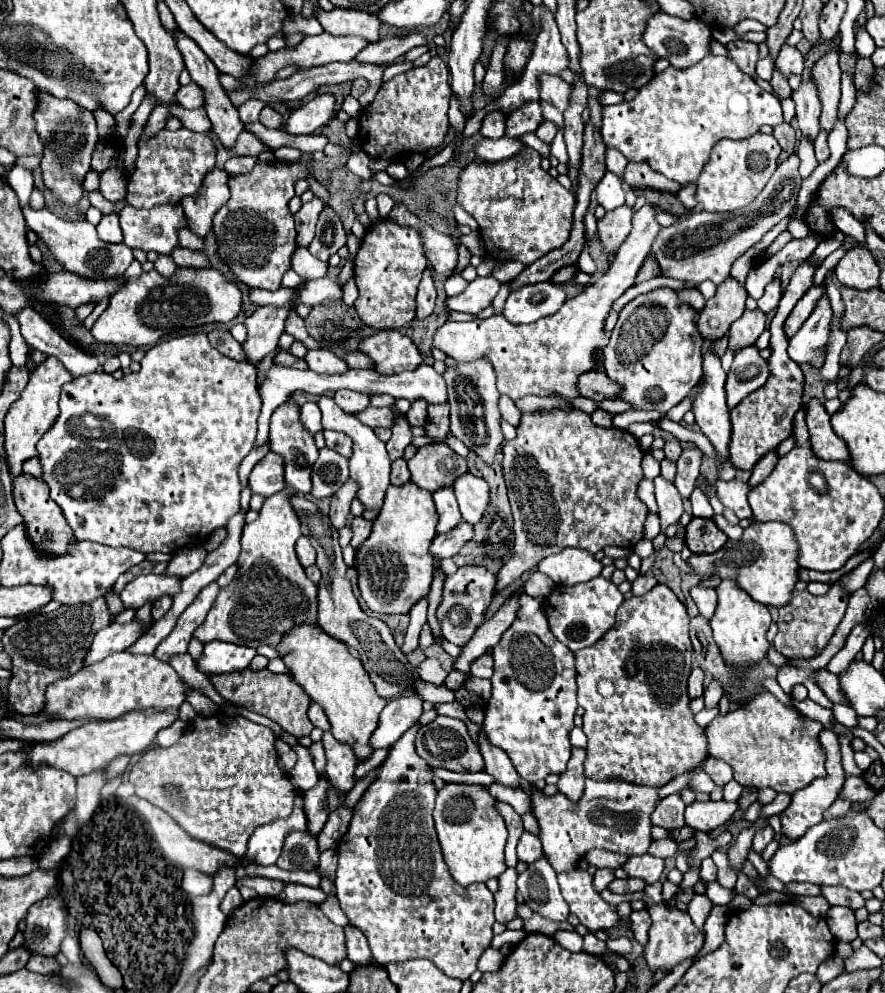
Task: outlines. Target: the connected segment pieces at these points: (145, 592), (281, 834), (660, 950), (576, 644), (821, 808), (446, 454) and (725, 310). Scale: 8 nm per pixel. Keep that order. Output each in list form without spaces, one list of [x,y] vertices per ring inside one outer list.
[[[140,575],[122,591],[124,609],[140,609],[146,601],[156,601],[162,595],[174,597],[180,591],[180,581],[168,575]]]
[[[296,795],[294,799],[294,809],[290,817],[286,819],[276,819],[272,823],[260,825],[248,843],[248,853],[246,859],[254,861],[258,865],[274,865],[276,859],[282,853],[284,847],[284,837],[292,831],[304,831],[308,833],[308,821],[304,813],[304,799],[302,795]]]
[[[607,888],[601,893],[601,897],[608,903],[614,906],[618,906],[624,901],[643,900],[648,903],[648,913],[652,917],[652,927],[650,927],[650,939],[648,939],[648,945],[644,947],[644,957],[646,957],[646,963],[648,967],[656,973],[658,969],[662,967],[668,967],[672,969],[676,963],[692,957],[692,955],[698,955],[698,951],[702,949],[702,943],[704,943],[704,933],[692,923],[690,915],[686,911],[680,911],[678,907],[676,909],[668,909],[668,905],[662,901],[662,903],[652,903],[644,893],[629,893],[627,895],[617,895],[610,892]]]
[[[594,577],[586,583],[562,587],[562,597],[553,597],[551,601],[560,605],[546,605],[546,615],[552,633],[564,643],[570,651],[578,651],[594,645],[616,621],[616,611],[624,601],[624,595],[612,585],[610,579]]]
[[[824,729],[822,735],[820,735],[820,741],[824,745],[824,751],[826,751],[826,769],[828,769],[828,775],[824,779],[816,779],[812,781],[810,785],[806,785],[804,789],[798,789],[792,793],[792,799],[790,799],[790,805],[780,813],[780,823],[782,823],[782,835],[786,835],[790,841],[796,841],[800,839],[806,829],[810,829],[812,825],[820,823],[826,819],[826,811],[828,807],[834,803],[834,799],[838,797],[840,793],[840,785],[844,785],[846,781],[846,773],[842,769],[842,763],[840,763],[840,745],[838,745],[838,735],[830,729]]]
[[[446,443],[420,447],[418,453],[408,461],[412,483],[420,489],[434,493],[444,485],[454,485],[456,477],[468,473],[466,459],[454,453]]]
[[[724,281],[716,295],[706,303],[704,311],[700,311],[698,331],[702,337],[706,341],[718,341],[726,337],[730,325],[744,313],[746,297],[748,293],[738,281]]]

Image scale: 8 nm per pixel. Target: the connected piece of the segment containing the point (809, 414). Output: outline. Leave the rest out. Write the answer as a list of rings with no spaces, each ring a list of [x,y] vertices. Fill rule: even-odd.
[[[812,399],[806,409],[806,423],[810,431],[810,443],[820,459],[828,461],[850,461],[850,451],[846,443],[832,431],[830,415],[818,399]]]

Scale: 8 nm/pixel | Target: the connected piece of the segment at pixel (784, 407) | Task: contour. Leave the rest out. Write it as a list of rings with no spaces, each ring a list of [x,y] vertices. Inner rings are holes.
[[[806,259],[792,275],[780,305],[776,309],[776,315],[768,327],[770,331],[770,347],[772,347],[772,355],[768,359],[770,365],[770,377],[766,381],[766,385],[762,385],[760,389],[756,389],[754,393],[750,393],[746,399],[740,401],[740,405],[736,405],[730,413],[732,413],[732,441],[730,441],[730,461],[734,467],[738,469],[752,469],[768,451],[776,449],[784,439],[788,439],[792,435],[792,419],[794,413],[802,407],[802,387],[804,387],[804,375],[798,363],[794,363],[788,353],[788,339],[784,335],[784,321],[790,315],[790,311],[794,309],[794,305],[798,303],[798,299],[812,287],[812,277],[816,271],[816,263],[812,263],[810,259]]]

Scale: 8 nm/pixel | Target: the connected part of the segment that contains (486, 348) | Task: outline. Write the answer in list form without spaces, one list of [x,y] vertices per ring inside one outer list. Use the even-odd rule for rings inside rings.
[[[644,205],[640,211],[636,211],[632,231],[614,255],[610,269],[596,283],[584,287],[582,293],[568,299],[558,313],[528,325],[510,325],[502,315],[492,315],[484,321],[474,319],[468,323],[448,321],[438,329],[434,347],[446,351],[456,361],[488,359],[498,377],[498,391],[510,399],[520,399],[524,395],[560,395],[572,401],[580,397],[580,391],[576,389],[580,373],[594,371],[602,363],[602,347],[608,343],[608,337],[604,335],[604,321],[612,309],[612,303],[634,285],[636,273],[660,231],[654,217],[656,209],[652,205]]]

